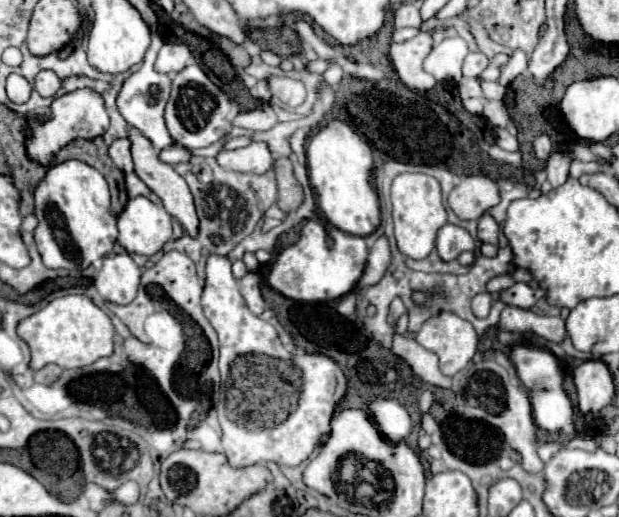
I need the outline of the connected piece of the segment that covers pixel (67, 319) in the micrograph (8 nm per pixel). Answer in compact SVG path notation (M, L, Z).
M66 295L52 299L46 307L18 323L18 335L30 347L32 359L28 367L32 371L38 371L48 363L56 363L62 369L78 369L94 363L100 357L108 357L114 351L114 325L110 317L86 295Z

